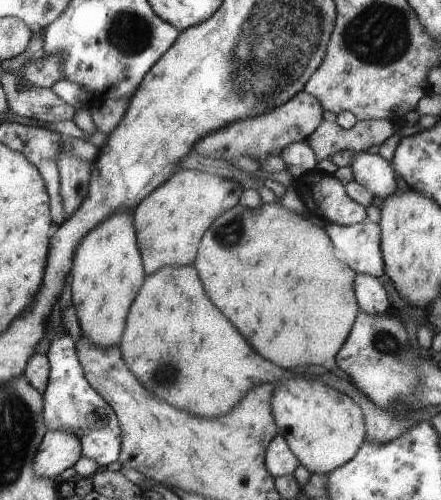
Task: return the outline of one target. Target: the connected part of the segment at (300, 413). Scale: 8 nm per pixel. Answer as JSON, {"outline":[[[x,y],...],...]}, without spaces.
{"outline":[[[301,370],[274,384],[270,401],[279,434],[310,473],[327,474],[351,460],[361,448],[365,427],[361,409],[349,396],[316,382],[313,376],[302,376]]]}

